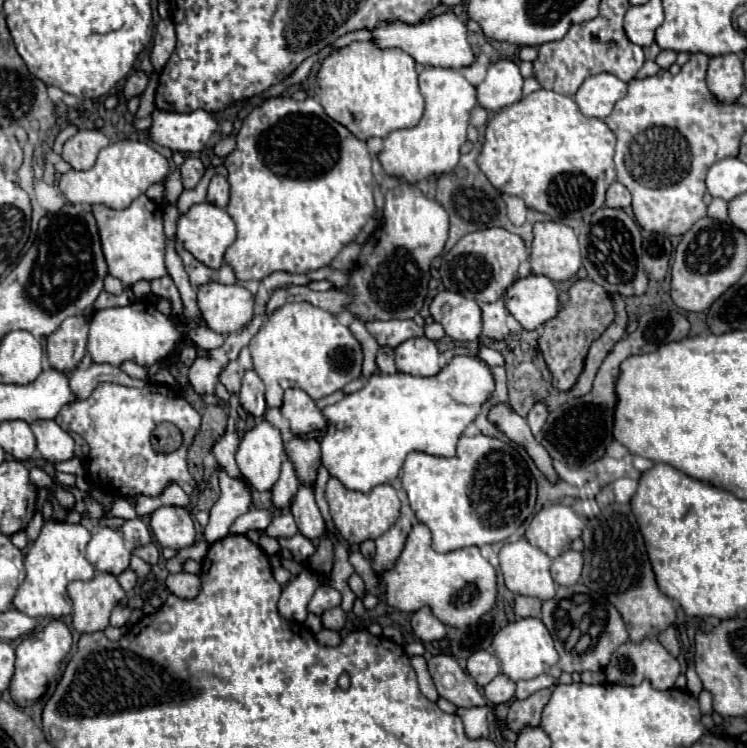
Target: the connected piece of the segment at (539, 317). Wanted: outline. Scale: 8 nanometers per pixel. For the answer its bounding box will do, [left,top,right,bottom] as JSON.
[505,274,559,330]

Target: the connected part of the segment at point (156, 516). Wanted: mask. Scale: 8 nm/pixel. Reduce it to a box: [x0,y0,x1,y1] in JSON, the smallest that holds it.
[149,506,195,550]

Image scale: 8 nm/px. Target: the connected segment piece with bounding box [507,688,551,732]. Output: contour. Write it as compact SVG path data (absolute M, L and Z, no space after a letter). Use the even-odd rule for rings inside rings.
M545 688L545 690L531 694L525 700L513 700L513 704L509 706L509 714L507 714L507 722L509 722L511 730L519 732L525 724L539 726L541 710L549 702L549 698L551 698L551 690Z

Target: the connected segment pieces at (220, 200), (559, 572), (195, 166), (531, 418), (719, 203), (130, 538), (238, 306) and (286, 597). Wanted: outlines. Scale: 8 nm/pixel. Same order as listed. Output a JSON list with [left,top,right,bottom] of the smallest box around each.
[[207,176,229,208],[551,550,583,586],[181,158,205,190],[527,402,549,436],[707,198,727,222],[121,518,151,548],[197,282,255,336],[279,568,319,622]]

